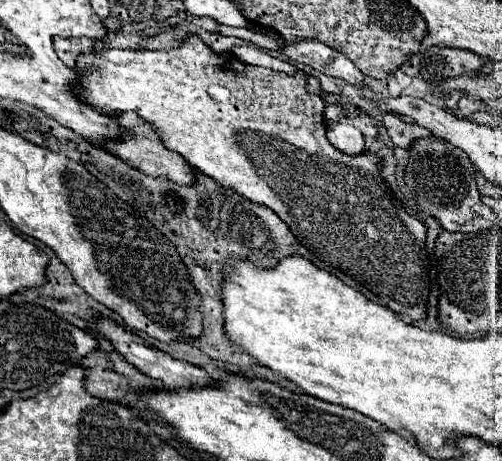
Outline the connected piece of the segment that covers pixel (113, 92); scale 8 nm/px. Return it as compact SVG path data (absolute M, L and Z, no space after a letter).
M190 36L180 48L174 50L102 50L100 54L90 52L90 54L82 54L78 56L78 66L82 68L82 74L78 74L78 94L82 94L82 98L86 98L86 102L90 102L90 106L114 116L114 114L122 114L122 112L136 112L142 118L146 118L154 128L158 128L160 138L164 138L164 146L168 150L178 152L180 156L184 156L196 170L200 170L202 174L208 174L210 178L214 178L222 188L232 190L240 196L244 196L250 202L256 202L260 206L270 208L272 212L278 214L278 218L282 222L286 222L286 226L292 230L292 234L300 240L302 246L306 246L312 254L316 254L318 260L326 262L328 266L348 274L350 278L354 278L356 282L360 282L362 286L366 286L366 282L370 280L368 288L372 290L374 296L378 296L380 304L390 308L396 314L406 314L412 320L424 320L426 318L426 304L428 304L428 294L430 294L430 282L426 278L426 270L424 270L424 262L426 262L426 226L420 218L408 214L402 204L398 206L398 200L394 198L390 186L386 184L386 180L380 176L380 162L382 158L376 154L360 154L360 156L346 156L340 154L326 138L326 124L322 122L322 110L324 110L324 100L320 96L312 96L306 92L306 74L298 72L296 76L288 76L284 72L276 72L276 70L268 70L268 68L260 68L260 66L250 66L240 62L234 56L226 56L226 54L216 54L214 50L210 50L200 38Z

